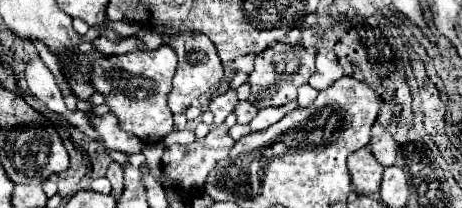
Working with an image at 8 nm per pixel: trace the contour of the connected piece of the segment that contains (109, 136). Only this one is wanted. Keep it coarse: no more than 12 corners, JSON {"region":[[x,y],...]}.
{"region":[[85,113],[107,149],[141,153],[143,143],[123,131],[113,113]]}

